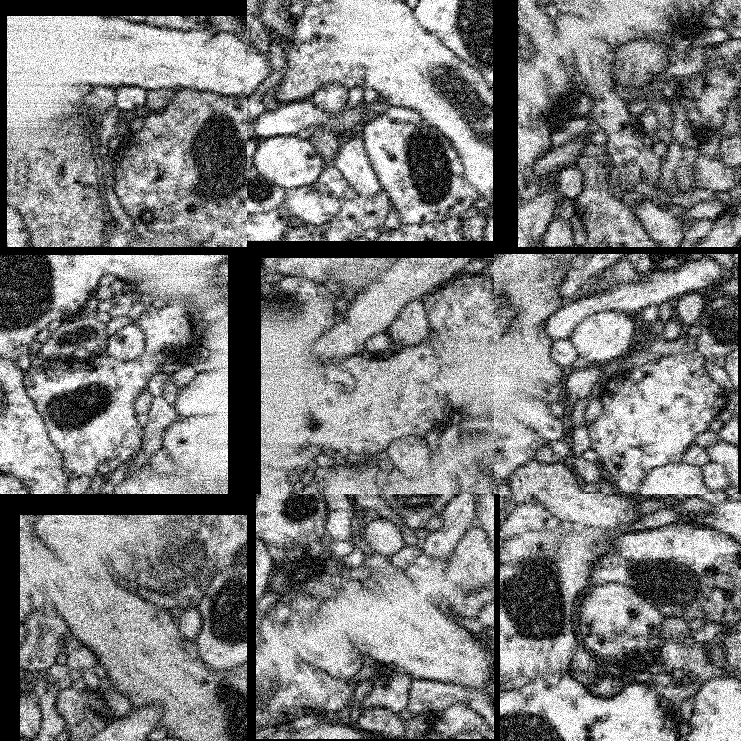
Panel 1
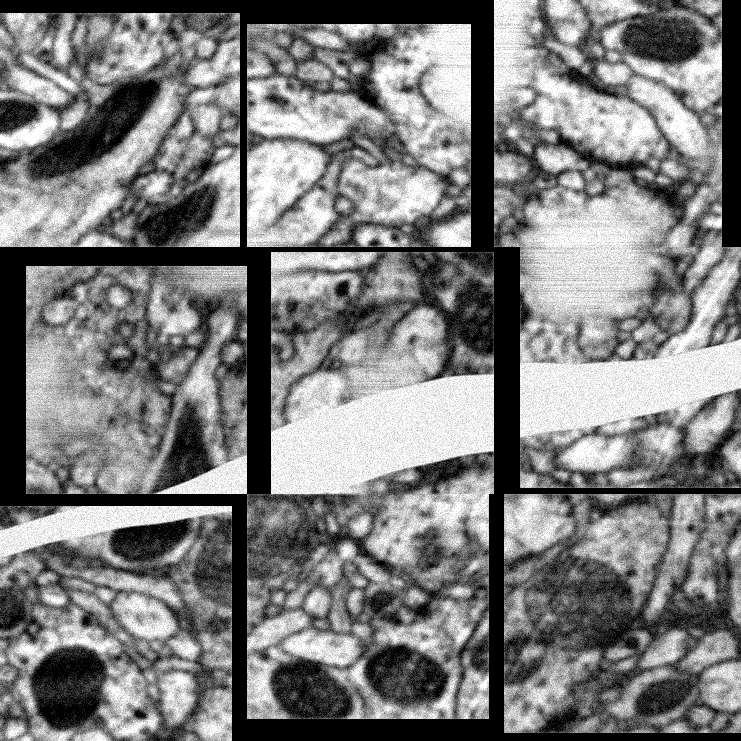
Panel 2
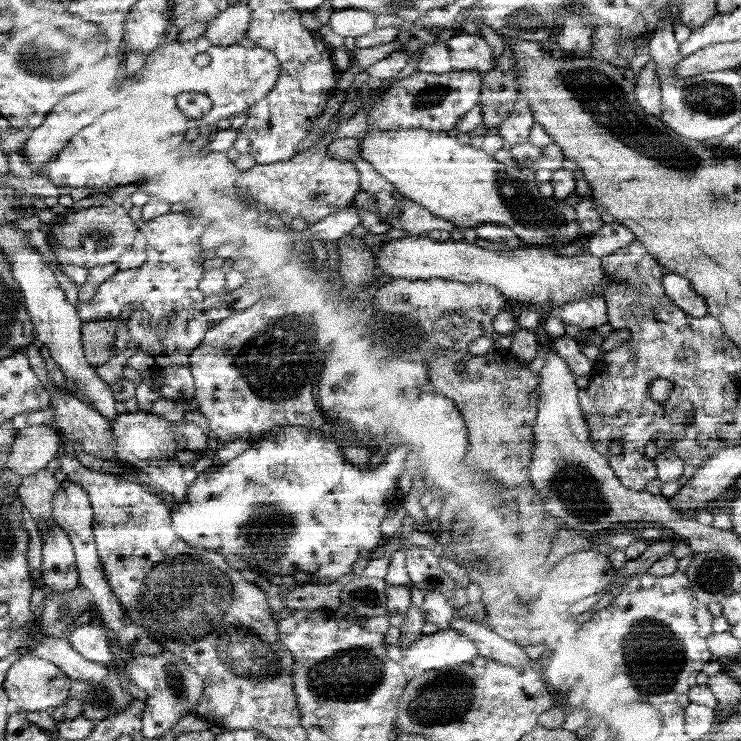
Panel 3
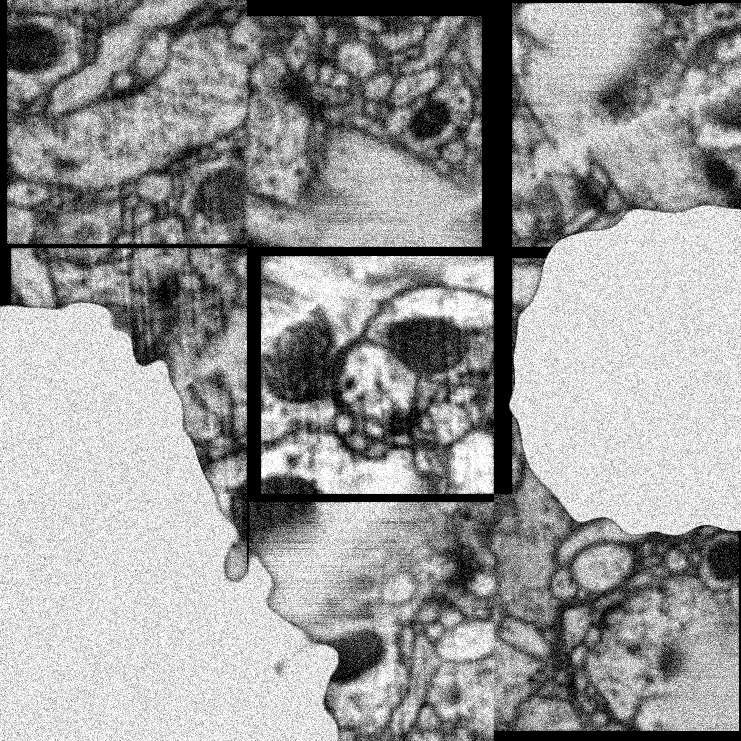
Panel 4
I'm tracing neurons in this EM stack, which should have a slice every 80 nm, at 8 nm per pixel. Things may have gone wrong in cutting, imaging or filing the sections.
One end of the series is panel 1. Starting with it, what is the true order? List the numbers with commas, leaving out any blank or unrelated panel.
1, 4, 3, 2

